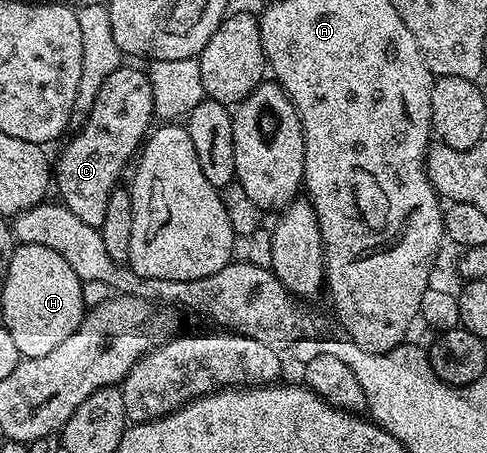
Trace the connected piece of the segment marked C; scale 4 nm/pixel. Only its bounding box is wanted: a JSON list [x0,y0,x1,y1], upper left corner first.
[53,65,156,227]

